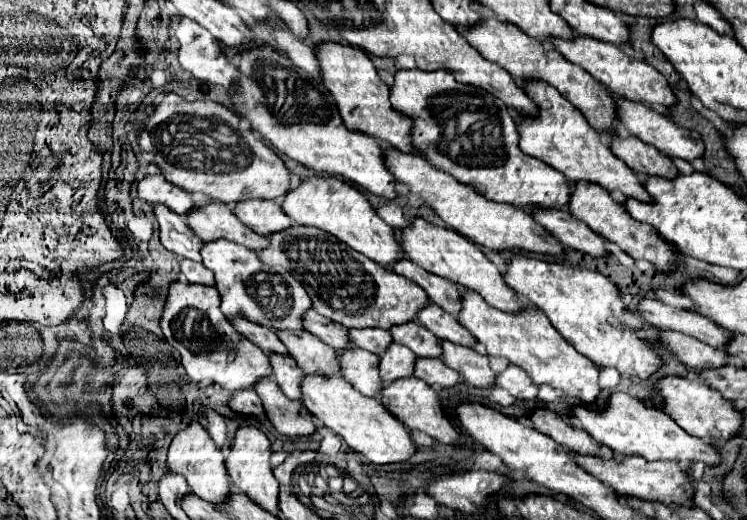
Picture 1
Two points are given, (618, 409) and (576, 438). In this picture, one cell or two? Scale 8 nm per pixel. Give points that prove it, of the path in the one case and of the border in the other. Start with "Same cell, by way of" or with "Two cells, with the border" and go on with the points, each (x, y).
Two cells, with the border (569, 416), (573, 424), (584, 428), (584, 431), (587, 431), (596, 441), (599, 441), (602, 445), (607, 445), (614, 453)

